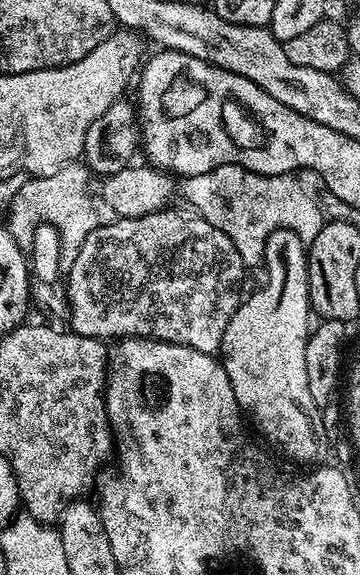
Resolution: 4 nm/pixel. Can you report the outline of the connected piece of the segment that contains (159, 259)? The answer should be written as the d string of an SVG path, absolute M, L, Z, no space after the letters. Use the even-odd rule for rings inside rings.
M173 210L156 211L130 219L117 217L112 220L114 223L94 226L84 236L81 257L77 265L71 267L63 283L68 298L68 326L72 334L102 341L122 341L130 337L157 339L160 343L183 345L212 356L220 352L223 333L227 333L227 325L231 325L231 317L235 317L237 312L231 309L235 309L233 305L242 305L243 302L235 301L235 293L231 293L229 287L235 279L246 278L247 268L231 237L222 231L210 230L206 227L206 219L193 213L189 213L187 221L185 253L181 247L181 235L185 235L181 229L185 225L183 213ZM139 237L143 239L143 251L141 255L135 255ZM215 241L217 255L209 255L207 247L211 243L215 245ZM89 257L103 273L109 273L111 267L123 271L117 285L105 285L107 289L117 289L117 295L89 299ZM215 261L221 261L221 287L217 287L215 281L215 275L219 275L213 267Z

